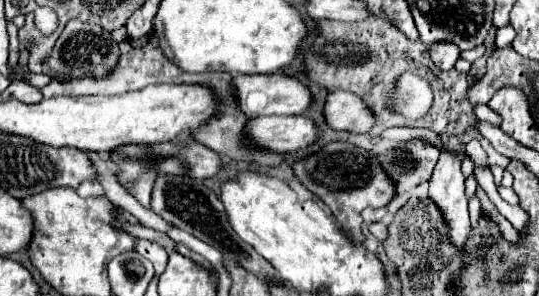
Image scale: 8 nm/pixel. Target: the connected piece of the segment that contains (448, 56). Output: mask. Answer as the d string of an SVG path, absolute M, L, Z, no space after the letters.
M445 42L433 44L433 46L429 48L429 54L431 54L431 60L433 60L441 70L451 70L451 68L455 68L455 62L457 62L457 58L459 58L457 46L445 44Z

